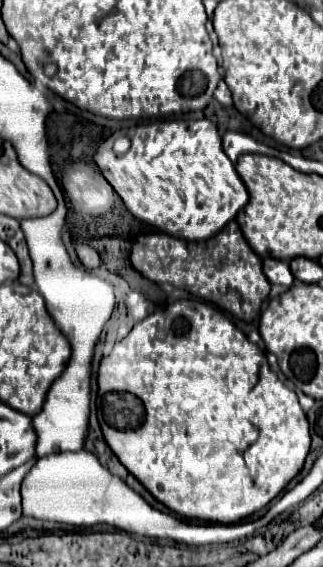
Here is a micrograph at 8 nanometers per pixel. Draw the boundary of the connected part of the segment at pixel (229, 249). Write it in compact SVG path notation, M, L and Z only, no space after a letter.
M235 221L227 223L217 237L195 243L159 231L145 233L133 243L131 263L149 281L185 289L243 321L253 321L259 315L261 305L267 301L271 291L271 283L263 275L259 255L249 247Z

